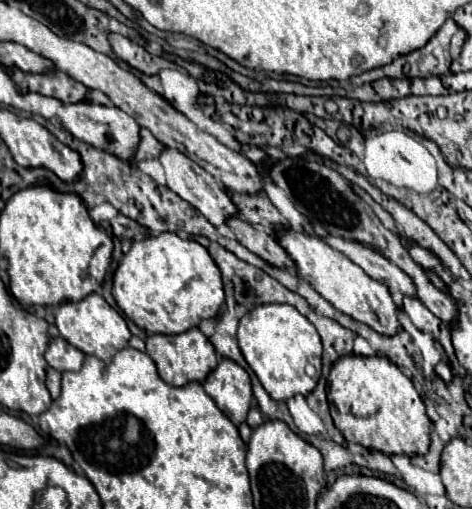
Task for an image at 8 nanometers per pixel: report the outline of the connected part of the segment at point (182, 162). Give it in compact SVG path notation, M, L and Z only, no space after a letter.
M166 147L162 153L160 153L160 163L166 171L166 181L168 181L168 187L178 193L184 201L188 201L192 207L196 207L214 227L218 225L224 225L226 219L230 215L238 215L238 209L236 205L232 203L232 199L228 197L226 189L214 181L214 177L204 171L200 165L196 165L190 157L186 157L184 153L180 153L178 149L170 149Z

